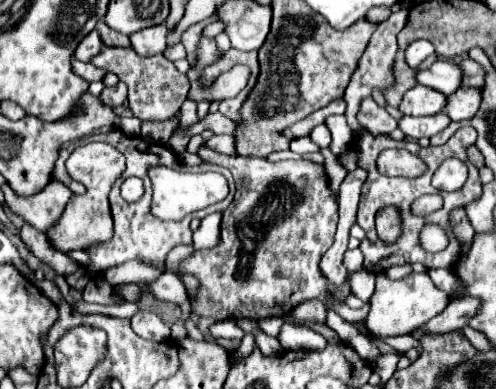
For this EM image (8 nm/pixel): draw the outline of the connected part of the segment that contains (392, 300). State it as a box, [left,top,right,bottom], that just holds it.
[366,274,450,338]

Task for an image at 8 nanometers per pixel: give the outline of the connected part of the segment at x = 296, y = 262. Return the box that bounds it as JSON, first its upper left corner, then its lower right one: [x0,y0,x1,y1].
[180,146,350,320]

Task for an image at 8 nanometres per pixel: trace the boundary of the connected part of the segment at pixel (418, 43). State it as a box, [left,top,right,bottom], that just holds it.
[404,40,434,68]

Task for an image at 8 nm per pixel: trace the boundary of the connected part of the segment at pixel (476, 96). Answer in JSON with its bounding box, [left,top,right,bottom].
[446,88,480,120]

